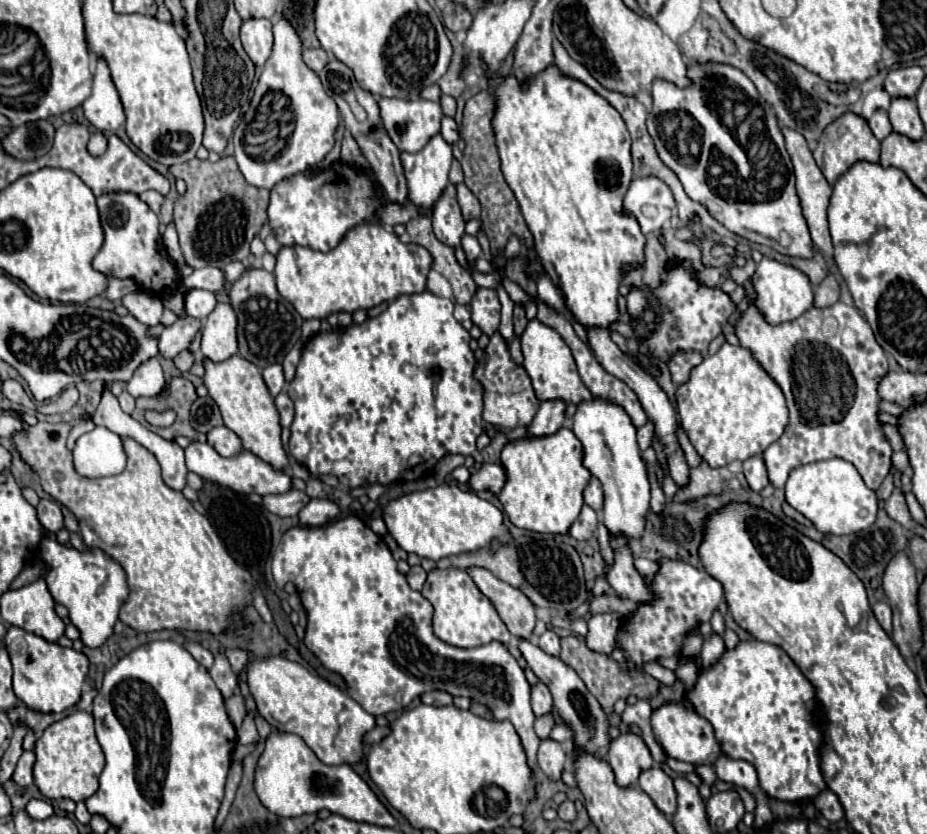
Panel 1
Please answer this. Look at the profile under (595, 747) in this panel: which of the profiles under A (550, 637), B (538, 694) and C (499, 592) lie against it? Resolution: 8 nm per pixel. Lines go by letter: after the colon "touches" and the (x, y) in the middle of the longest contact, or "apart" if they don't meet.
A: touches (543, 649)
B: touches (548, 689)
C: touches (524, 638)

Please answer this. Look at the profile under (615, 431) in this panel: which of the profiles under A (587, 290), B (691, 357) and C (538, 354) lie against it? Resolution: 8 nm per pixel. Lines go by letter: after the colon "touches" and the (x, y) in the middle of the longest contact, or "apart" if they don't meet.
A: apart
B: apart
C: touches (586, 400)

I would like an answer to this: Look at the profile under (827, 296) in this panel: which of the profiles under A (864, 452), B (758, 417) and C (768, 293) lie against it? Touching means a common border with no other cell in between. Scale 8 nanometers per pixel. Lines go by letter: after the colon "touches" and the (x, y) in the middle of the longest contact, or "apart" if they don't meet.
A: touches (828, 306)
B: apart
C: touches (813, 297)

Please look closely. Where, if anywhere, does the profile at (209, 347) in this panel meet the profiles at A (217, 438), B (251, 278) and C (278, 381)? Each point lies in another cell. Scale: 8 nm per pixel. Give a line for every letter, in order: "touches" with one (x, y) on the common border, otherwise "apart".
A: apart
B: touches (237, 325)
C: apart

